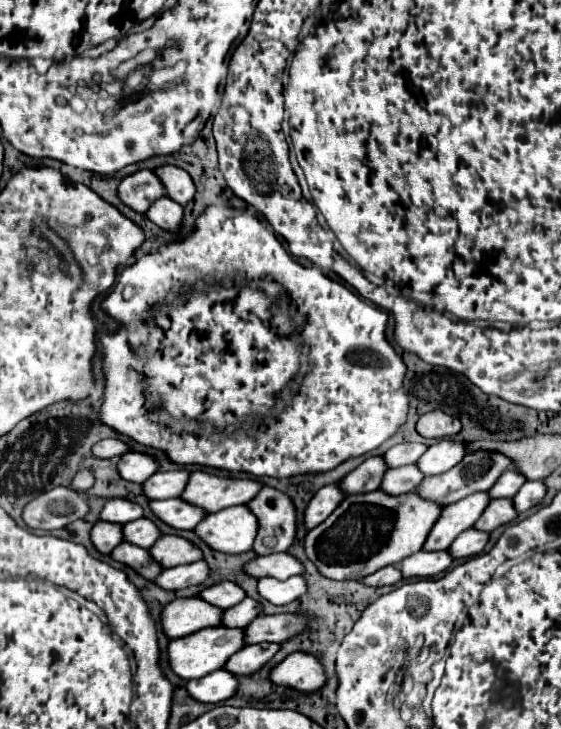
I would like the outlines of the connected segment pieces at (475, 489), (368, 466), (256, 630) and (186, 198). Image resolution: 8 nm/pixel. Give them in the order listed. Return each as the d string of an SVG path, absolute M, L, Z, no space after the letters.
M475 451L465 455L453 469L449 469L447 473L441 475L433 475L433 477L425 477L423 483L419 483L419 489L415 489L415 493L419 497L437 501L441 507L447 507L449 503L457 503L459 499L479 493L479 491L489 491L493 487L493 483L497 481L497 477L511 467L511 461L499 453L489 453L489 451Z
M369 457L355 471L351 471L339 481L339 489L343 491L345 497L351 493L359 495L359 493L377 491L385 471L387 471L387 465L383 463L383 457Z
M259 615L255 617L247 627L245 627L245 645L255 645L255 643L283 643L293 633L283 633L283 619L285 615Z
M161 165L161 167L153 169L153 173L163 183L163 189L165 189L169 199L177 201L179 205L187 205L193 199L195 185L193 185L187 171L173 167L173 165Z

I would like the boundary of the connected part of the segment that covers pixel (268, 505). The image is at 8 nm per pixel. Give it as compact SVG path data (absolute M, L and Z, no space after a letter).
M263 487L259 495L255 495L255 499L251 499L247 507L259 519L259 531L255 535L255 543L251 551L255 551L257 555L271 555L271 553L287 551L295 539L295 507L291 499L285 493L275 491L273 487Z

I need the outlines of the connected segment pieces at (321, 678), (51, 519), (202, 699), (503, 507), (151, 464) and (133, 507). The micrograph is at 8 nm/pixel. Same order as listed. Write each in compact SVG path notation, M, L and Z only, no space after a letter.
M295 651L271 669L271 681L303 695L313 695L327 685L327 673L317 655Z
M55 487L29 501L23 507L21 519L31 529L53 531L83 519L87 511L87 497L83 493L75 493L69 487Z
M219 669L201 679L187 681L185 689L187 689L189 697L199 703L221 703L235 693L237 685L239 683L237 683L235 675L227 675L227 671Z
M493 499L487 505L487 511L483 511L483 515L477 519L477 523L473 525L473 529L477 531L493 531L501 525L511 523L517 517L517 511L511 505L511 499Z
M125 453L117 463L117 471L129 483L145 483L157 471L157 463L145 453Z
M109 499L99 513L99 521L119 523L119 525L135 521L139 517L143 517L143 509L127 499Z

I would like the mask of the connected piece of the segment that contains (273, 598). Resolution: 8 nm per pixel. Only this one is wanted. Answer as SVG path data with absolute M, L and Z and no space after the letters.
M301 575L291 577L287 581L277 581L277 579L265 577L265 579L259 579L259 583L257 583L257 593L273 605L287 605L287 603L295 601L297 597L301 597L305 591L307 591L307 587L305 587L305 579Z

